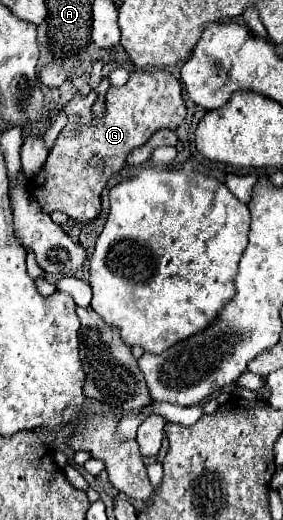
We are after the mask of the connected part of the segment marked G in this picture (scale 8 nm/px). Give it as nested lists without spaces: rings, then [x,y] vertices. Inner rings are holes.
[[[137,69],[123,87],[109,87],[101,117],[93,115],[95,101],[97,93],[91,91],[85,97],[77,93],[65,105],[63,111],[67,115],[67,125],[59,133],[39,177],[35,179],[35,185],[29,185],[29,193],[39,201],[45,213],[63,211],[67,217],[81,223],[93,221],[101,213],[101,191],[107,185],[105,173],[121,171],[127,155],[135,147],[145,145],[157,129],[175,129],[185,119],[181,83],[163,69]],[[95,155],[105,161],[105,173],[89,163]]]

